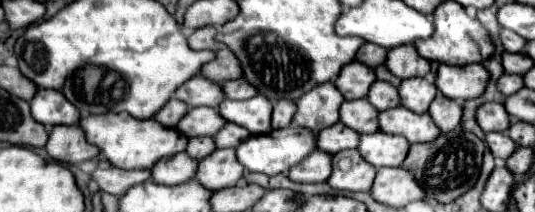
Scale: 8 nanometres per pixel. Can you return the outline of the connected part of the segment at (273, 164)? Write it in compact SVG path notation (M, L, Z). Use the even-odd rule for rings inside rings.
M284 127L262 135L250 135L246 141L242 141L236 147L236 159L238 163L242 163L246 171L278 175L278 173L286 173L288 167L302 161L304 155L310 151L314 151L314 133L306 131L304 127Z

